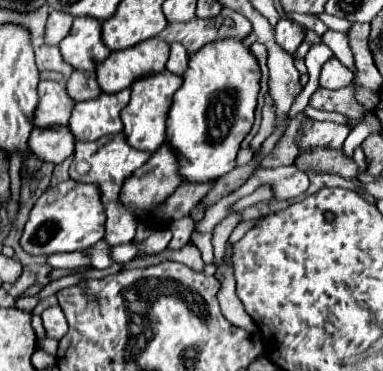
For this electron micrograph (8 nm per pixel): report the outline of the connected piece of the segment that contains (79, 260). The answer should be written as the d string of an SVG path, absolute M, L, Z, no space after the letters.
M66 252L48 256L46 264L50 268L80 268L80 266L90 266L90 258L86 252Z

